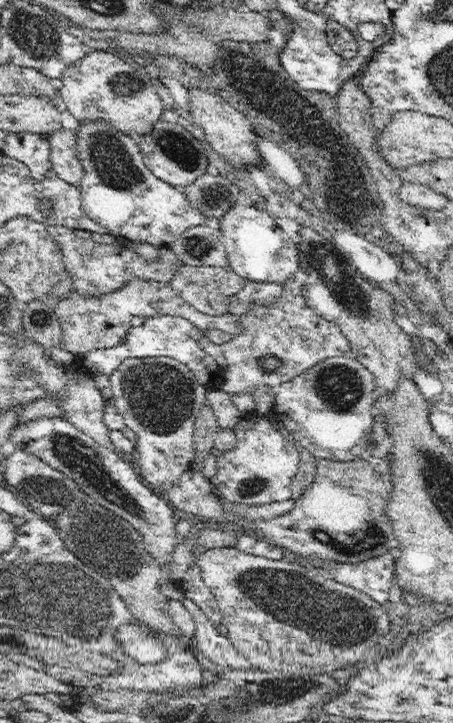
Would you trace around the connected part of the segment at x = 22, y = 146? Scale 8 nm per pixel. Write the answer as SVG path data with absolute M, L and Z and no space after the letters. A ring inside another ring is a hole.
M33 132L7 133L6 146L2 152L23 162L32 178L44 181L52 174L53 162L51 140L48 135Z

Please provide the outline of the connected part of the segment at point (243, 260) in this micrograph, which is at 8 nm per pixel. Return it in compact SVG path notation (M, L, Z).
M232 205L220 218L220 228L229 268L239 276L255 282L282 284L294 275L299 266L298 247L286 232L278 227L273 210L266 206Z

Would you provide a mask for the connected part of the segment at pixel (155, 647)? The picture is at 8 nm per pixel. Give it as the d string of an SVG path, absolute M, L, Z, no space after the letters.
M132 624L120 628L117 641L128 656L132 656L132 658L136 658L140 662L160 664L160 660L164 658L162 645L158 645L158 641L154 641L150 637L150 633L142 632L138 625Z

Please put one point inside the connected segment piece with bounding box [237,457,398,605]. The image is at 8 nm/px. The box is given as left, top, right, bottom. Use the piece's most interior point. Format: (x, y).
(341, 517)

